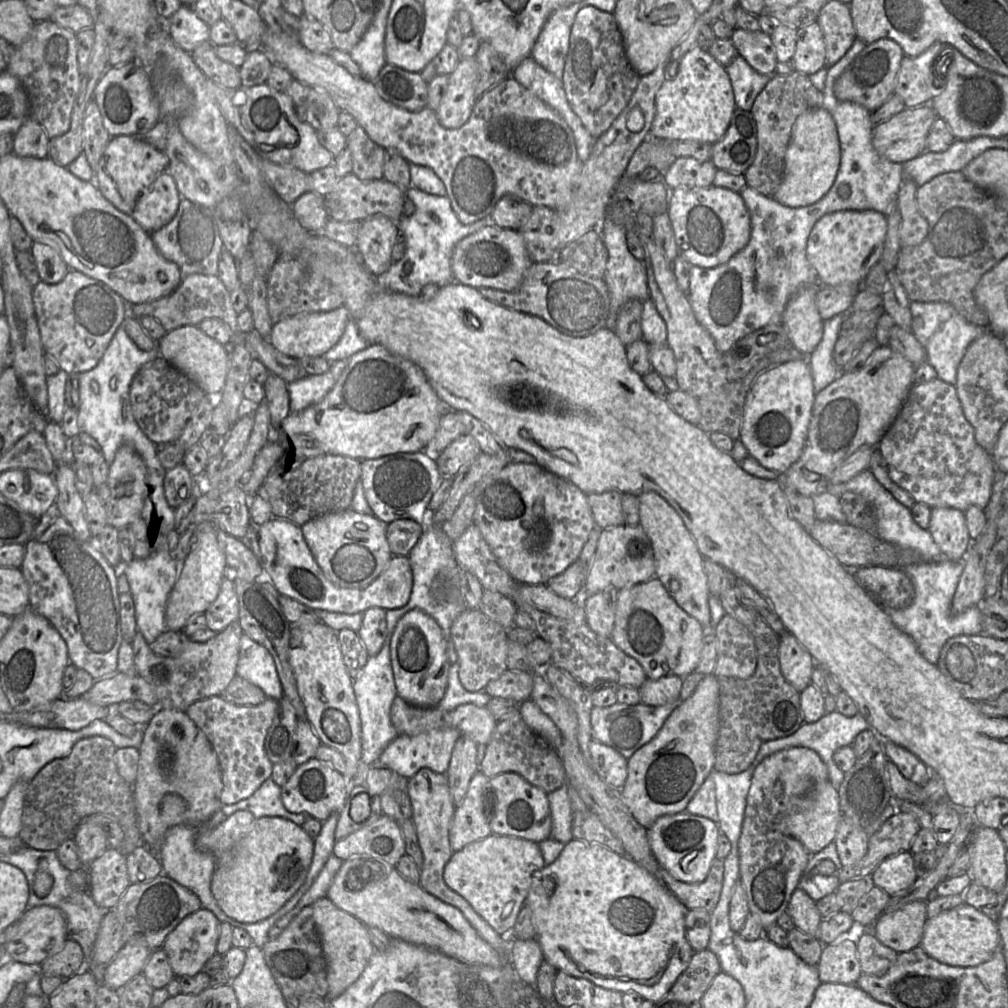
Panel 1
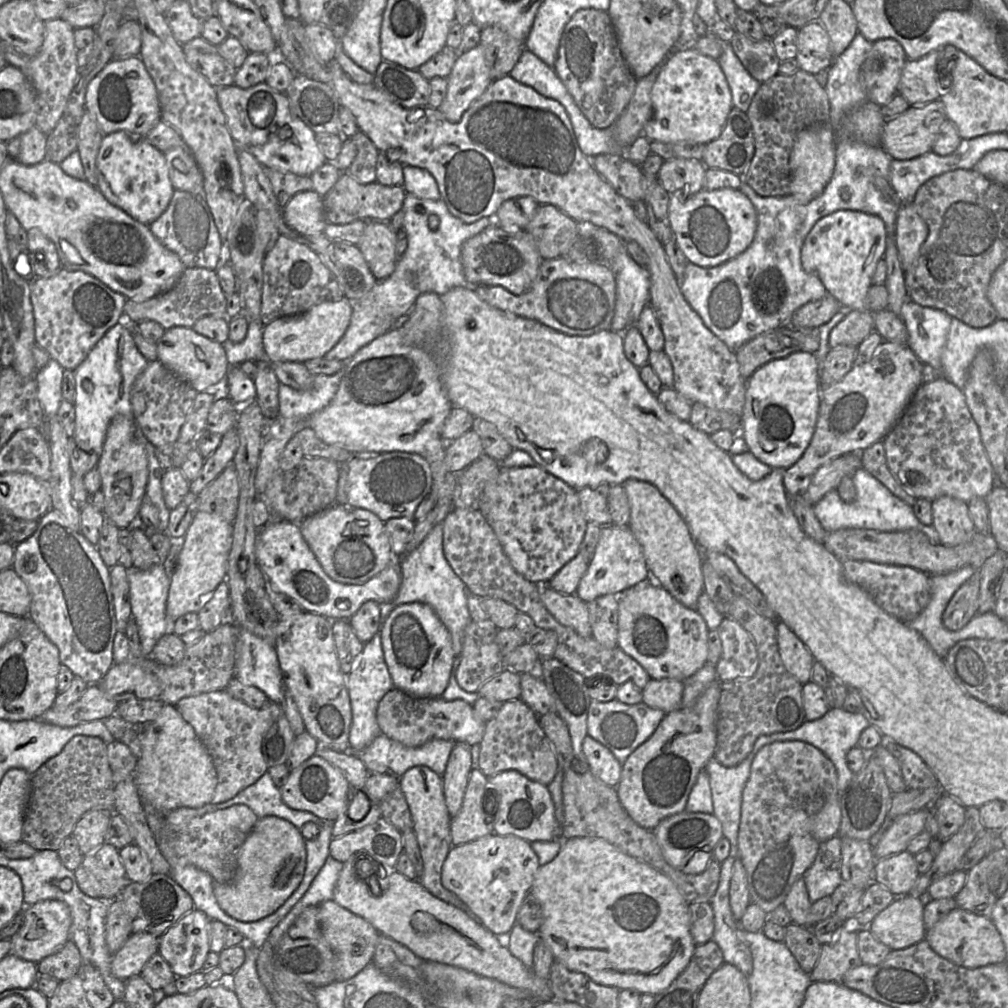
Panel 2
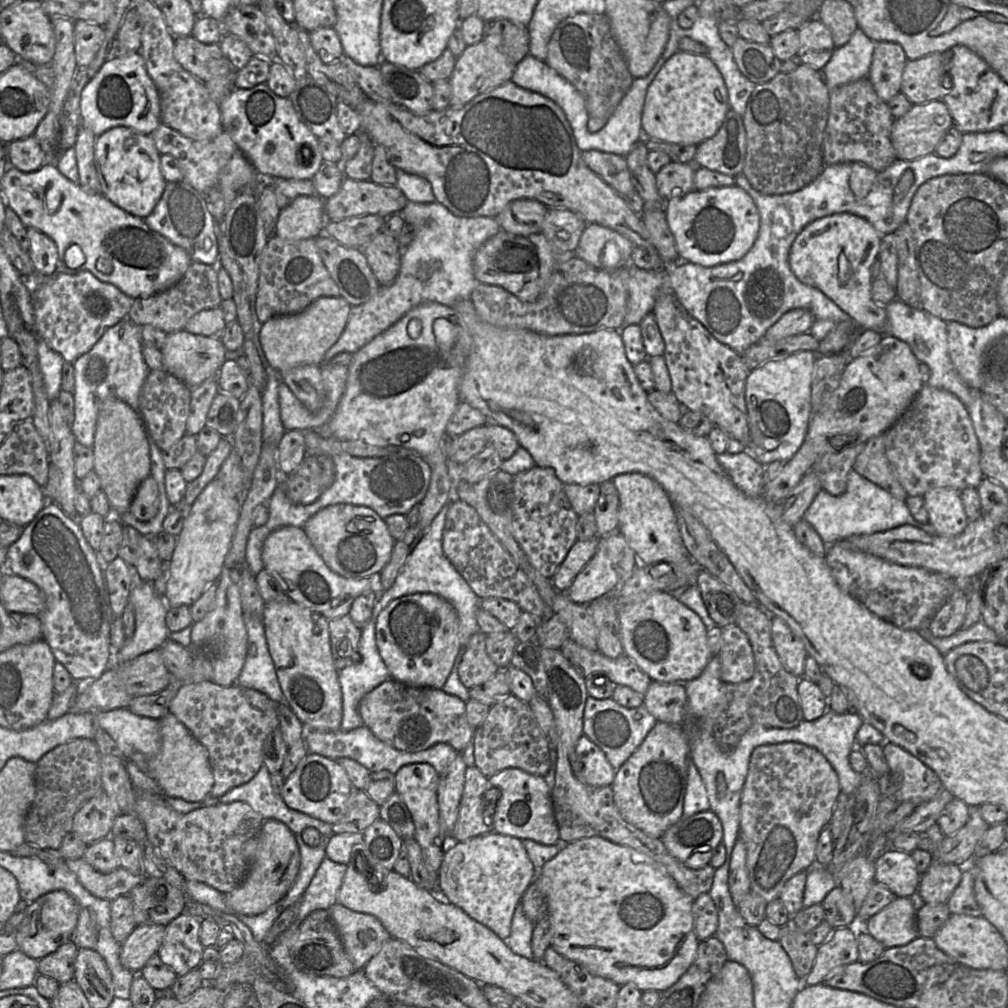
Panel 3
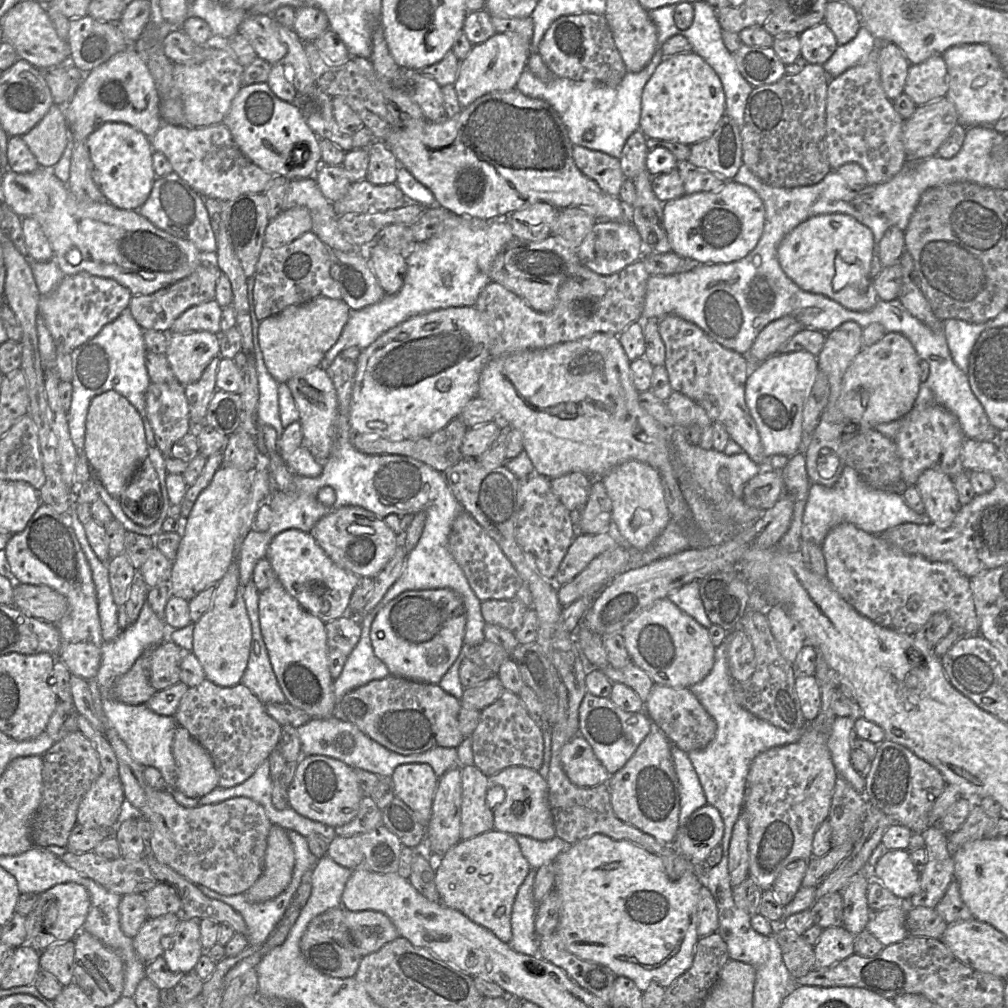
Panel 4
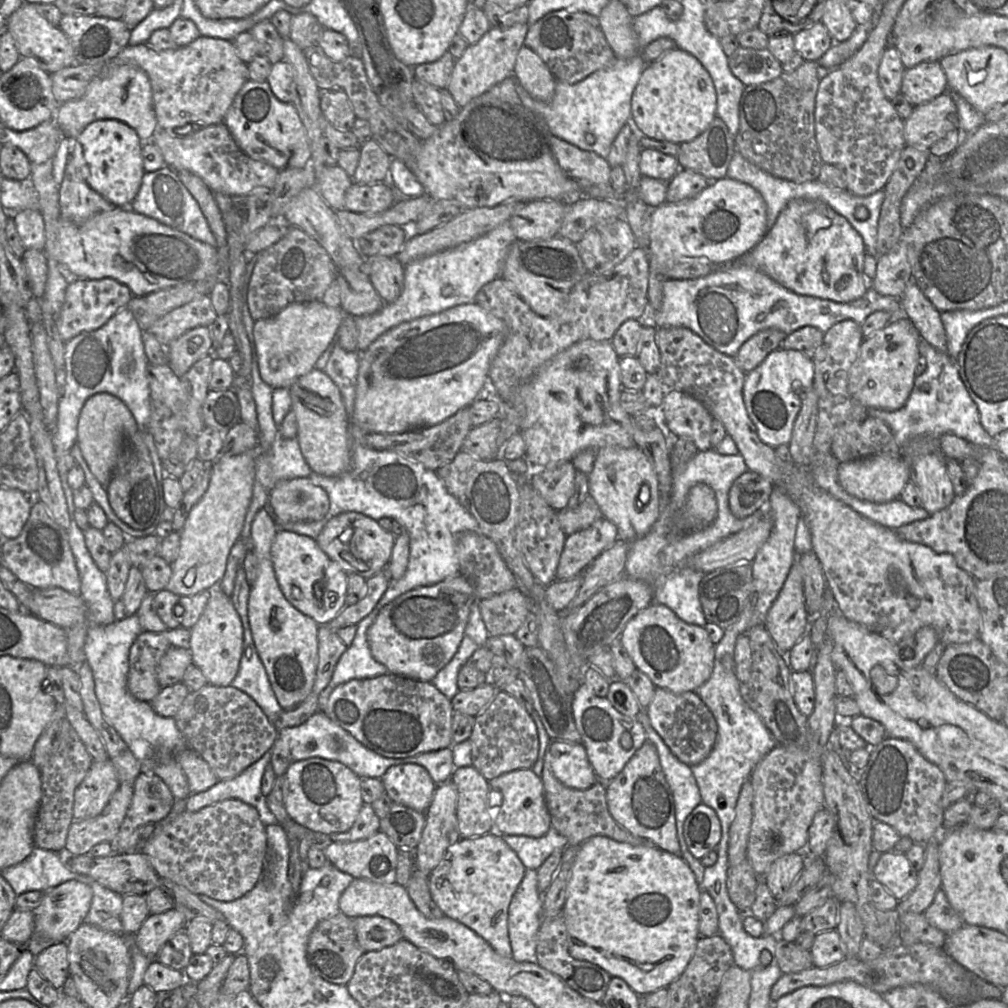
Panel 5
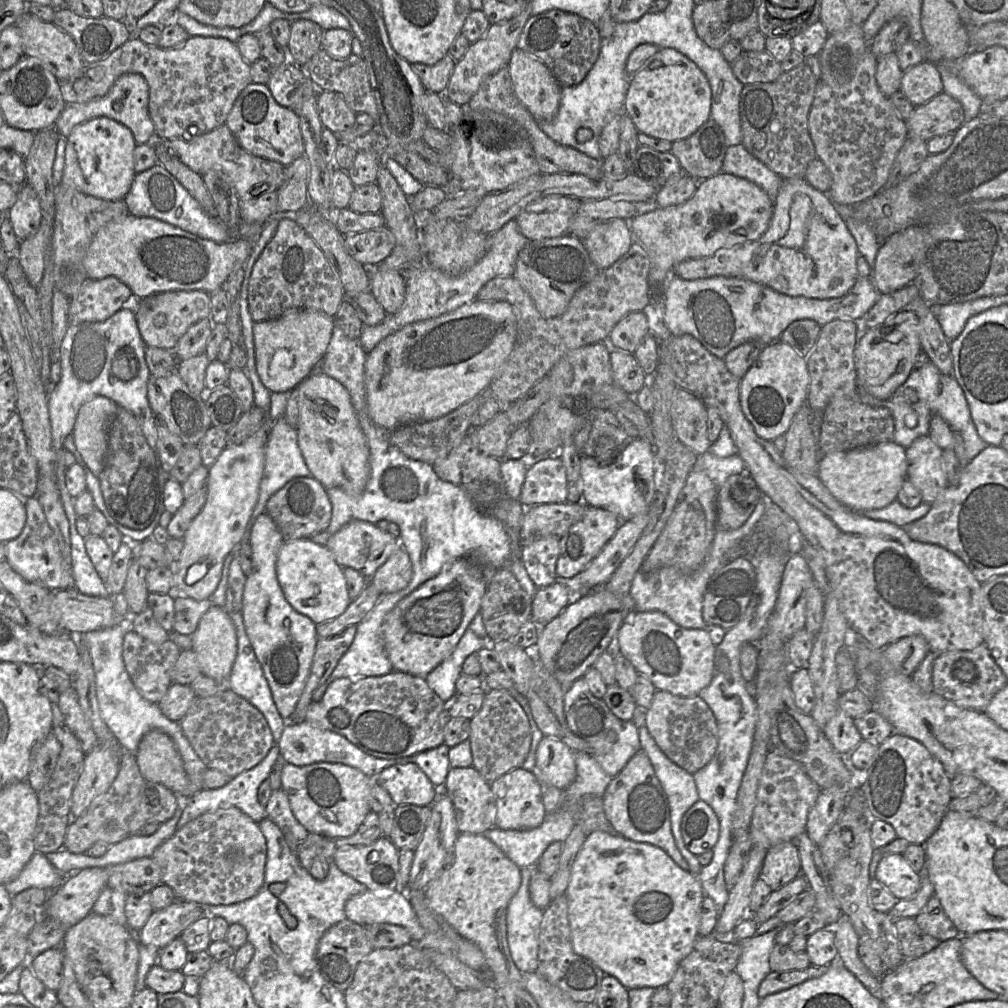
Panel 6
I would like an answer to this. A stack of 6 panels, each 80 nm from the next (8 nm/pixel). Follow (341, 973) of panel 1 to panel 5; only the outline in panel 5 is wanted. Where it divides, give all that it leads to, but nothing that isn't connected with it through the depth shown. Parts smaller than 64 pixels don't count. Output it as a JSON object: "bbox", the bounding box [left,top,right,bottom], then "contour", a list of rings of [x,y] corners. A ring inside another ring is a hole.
{"bbox":[353,915,403,952],"contour":[[[373,915],[353,918],[358,942],[364,952],[392,946],[403,939],[400,928],[390,919]]]}

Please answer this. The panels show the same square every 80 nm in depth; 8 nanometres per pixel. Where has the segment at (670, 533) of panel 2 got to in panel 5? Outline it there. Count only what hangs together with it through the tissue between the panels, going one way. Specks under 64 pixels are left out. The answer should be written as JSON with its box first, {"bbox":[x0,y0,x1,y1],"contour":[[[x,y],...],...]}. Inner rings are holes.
{"bbox":[587,446,661,541],"contour":[[[608,446],[595,450],[593,469],[587,478],[589,495],[596,501],[602,516],[617,527],[619,538],[633,541],[645,536],[658,520],[661,513],[659,481],[653,465],[639,447]]]}

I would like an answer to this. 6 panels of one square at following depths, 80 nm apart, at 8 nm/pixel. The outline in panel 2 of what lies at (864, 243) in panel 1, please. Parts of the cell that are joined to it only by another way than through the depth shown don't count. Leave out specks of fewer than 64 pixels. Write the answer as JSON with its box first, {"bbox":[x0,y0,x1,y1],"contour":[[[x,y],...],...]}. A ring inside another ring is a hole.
{"bbox":[801,210,889,310],"contour":[[[839,210],[819,219],[815,223],[813,228],[810,230],[801,248],[801,264],[803,269],[807,273],[815,274],[821,280],[827,292],[839,301],[843,309],[865,310],[866,295],[869,287],[872,285],[871,278],[873,276],[878,261],[881,260],[884,256],[888,239],[889,239],[889,233],[887,231],[887,227],[885,226],[883,220],[880,217],[859,211]]]}

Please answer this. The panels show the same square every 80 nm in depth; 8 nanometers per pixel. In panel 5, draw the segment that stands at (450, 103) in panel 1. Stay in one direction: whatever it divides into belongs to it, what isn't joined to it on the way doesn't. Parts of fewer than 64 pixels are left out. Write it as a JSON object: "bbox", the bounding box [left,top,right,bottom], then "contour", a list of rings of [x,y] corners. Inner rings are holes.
{"bbox":[447,22,530,108],"contour":[[[527,22],[508,28],[491,27],[478,42],[468,45],[463,55],[455,61],[447,86],[448,91],[460,108],[505,78],[514,76],[517,54],[524,46],[529,26],[530,24]]]}

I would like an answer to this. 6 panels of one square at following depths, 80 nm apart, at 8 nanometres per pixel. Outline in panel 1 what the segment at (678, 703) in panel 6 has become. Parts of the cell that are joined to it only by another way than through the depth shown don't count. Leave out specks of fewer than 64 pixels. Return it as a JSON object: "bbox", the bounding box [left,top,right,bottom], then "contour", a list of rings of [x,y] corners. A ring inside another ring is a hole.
{"bbox":[639,675,683,706],"contour":[[[675,675],[646,679],[639,688],[641,703],[648,706],[679,703],[682,685],[683,678]]]}

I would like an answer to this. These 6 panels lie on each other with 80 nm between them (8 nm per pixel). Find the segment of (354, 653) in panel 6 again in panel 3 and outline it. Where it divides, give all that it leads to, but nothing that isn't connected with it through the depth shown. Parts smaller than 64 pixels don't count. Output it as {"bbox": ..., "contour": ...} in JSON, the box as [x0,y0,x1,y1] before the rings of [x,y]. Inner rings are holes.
{"bbox":[338,611,391,731],"contour":[[[375,611],[372,612],[371,619],[361,629],[361,638],[358,645],[358,654],[360,660],[352,663],[339,671],[338,680],[342,690],[343,717],[341,729],[349,731],[351,729],[364,725],[363,719],[359,713],[359,703],[361,699],[382,682],[391,678],[391,673],[381,658],[375,637],[375,626],[377,618],[373,618]]]}

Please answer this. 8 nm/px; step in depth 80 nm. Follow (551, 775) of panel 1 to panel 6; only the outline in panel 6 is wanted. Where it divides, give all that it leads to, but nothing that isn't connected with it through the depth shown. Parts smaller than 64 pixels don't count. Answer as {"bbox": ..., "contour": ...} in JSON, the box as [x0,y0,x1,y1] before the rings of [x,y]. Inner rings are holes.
{"bbox":[468,690,532,784],"contour":[[[486,690],[481,709],[470,719],[468,741],[472,767],[491,784],[509,771],[522,767],[530,751],[532,732],[523,708],[507,690]]]}

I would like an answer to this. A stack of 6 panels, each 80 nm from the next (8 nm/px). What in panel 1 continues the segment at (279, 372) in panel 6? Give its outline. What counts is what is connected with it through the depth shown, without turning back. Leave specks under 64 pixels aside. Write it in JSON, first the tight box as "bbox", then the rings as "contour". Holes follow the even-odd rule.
{"bbox":[268,306,350,359],"contour":[[[345,306],[329,312],[303,313],[274,324],[268,340],[286,356],[295,359],[319,357],[323,356],[339,341],[349,320],[350,315]]]}

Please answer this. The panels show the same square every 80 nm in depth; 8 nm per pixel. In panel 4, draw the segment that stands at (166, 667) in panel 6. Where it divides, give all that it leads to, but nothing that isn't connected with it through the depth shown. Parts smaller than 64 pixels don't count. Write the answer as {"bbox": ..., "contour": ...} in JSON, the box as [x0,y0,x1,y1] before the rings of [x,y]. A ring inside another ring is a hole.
{"bbox":[110,648,157,704],"contour":[[[154,648],[143,652],[131,668],[115,680],[110,697],[123,703],[146,704],[157,690],[150,683],[151,655]]]}

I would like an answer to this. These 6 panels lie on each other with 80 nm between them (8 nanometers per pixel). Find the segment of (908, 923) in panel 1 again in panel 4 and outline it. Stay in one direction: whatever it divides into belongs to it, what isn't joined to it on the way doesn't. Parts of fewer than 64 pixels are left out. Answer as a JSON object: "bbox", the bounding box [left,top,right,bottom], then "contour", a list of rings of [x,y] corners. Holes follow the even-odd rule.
{"bbox":[866,901,909,947],"contour":[[[908,901],[872,912],[866,931],[871,933],[884,947],[900,942],[909,936],[906,927]]]}

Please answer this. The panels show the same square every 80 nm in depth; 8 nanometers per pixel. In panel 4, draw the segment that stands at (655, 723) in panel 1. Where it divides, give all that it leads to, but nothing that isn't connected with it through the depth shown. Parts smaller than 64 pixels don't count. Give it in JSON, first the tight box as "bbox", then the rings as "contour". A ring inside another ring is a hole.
{"bbox":[579,692,657,776],"contour":[[[587,692],[579,707],[579,735],[585,738],[590,744],[595,756],[611,776],[626,764],[653,728],[657,727],[646,714],[645,708],[643,711],[636,713],[626,712],[616,706],[609,697],[597,697]]]}

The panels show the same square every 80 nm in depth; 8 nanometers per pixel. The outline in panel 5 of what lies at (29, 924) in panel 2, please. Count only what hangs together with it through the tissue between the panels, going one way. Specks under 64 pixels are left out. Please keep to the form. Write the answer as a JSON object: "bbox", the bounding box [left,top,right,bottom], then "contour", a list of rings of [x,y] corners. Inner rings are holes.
{"bbox":[33,880,93,943],"contour":[[[78,880],[66,881],[44,892],[43,899],[33,910],[34,932],[52,939],[55,943],[66,942],[68,937],[85,922],[93,898],[92,888]]]}

